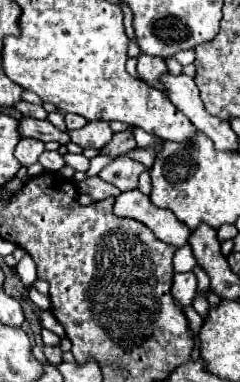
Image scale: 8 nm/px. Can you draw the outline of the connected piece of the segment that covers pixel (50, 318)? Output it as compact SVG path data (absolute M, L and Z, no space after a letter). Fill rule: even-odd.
M42 311L40 315L38 315L38 319L40 319L40 323L42 323L42 327L46 327L46 329L50 329L50 331L54 331L58 337L66 337L66 333L64 333L64 329L62 329L62 325L54 319L54 315L50 313L50 311Z

